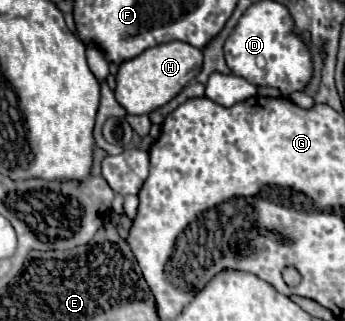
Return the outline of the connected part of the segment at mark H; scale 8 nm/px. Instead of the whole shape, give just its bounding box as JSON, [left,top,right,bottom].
[116,42,202,114]

